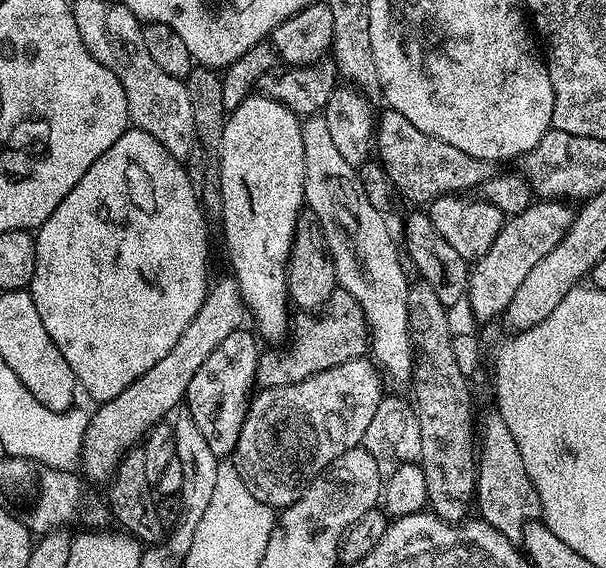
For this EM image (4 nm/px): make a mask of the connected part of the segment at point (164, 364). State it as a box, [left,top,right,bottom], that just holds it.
[79,277,246,484]

